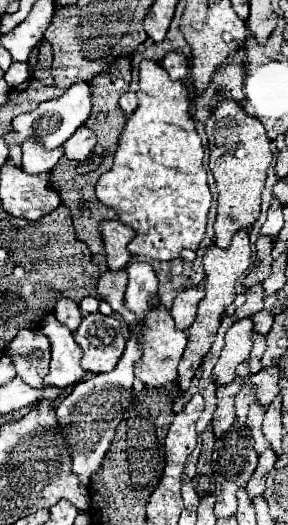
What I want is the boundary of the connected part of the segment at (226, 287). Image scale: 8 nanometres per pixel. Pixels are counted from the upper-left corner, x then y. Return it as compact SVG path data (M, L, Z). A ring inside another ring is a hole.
M239 231L235 233L233 241L231 241L231 247L229 249L219 249L215 245L207 247L207 255L203 259L203 265L205 265L205 297L201 299L199 303L199 311L197 311L197 317L193 321L193 325L187 329L189 333L189 343L185 347L185 353L183 353L183 359L179 363L179 377L177 377L177 387L181 393L185 393L191 385L191 379L195 377L195 371L199 369L203 357L209 353L213 341L215 341L215 335L217 335L217 329L221 325L221 319L223 319L223 313L225 309L235 301L235 281L245 273L245 269L249 267L251 263L251 247L249 247L249 233L247 231Z

